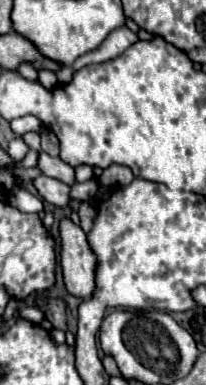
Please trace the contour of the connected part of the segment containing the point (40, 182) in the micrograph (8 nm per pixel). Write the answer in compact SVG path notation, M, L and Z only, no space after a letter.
M37 176L33 180L33 186L45 202L55 204L55 206L69 206L69 186L67 184L55 178L49 178L49 176Z

